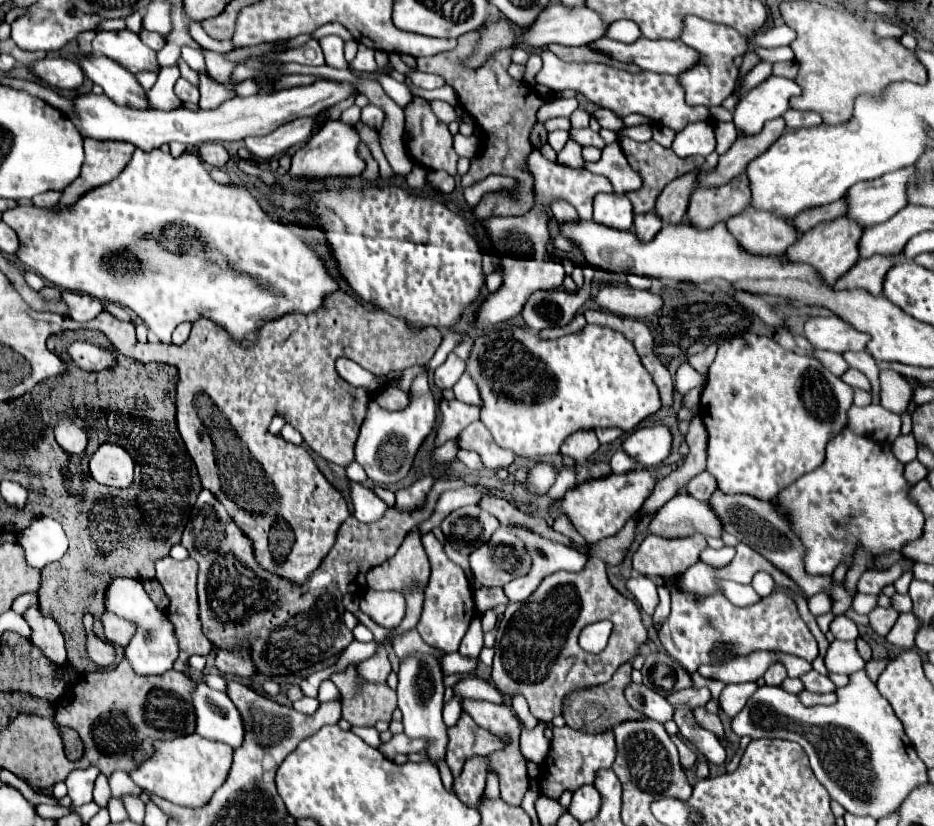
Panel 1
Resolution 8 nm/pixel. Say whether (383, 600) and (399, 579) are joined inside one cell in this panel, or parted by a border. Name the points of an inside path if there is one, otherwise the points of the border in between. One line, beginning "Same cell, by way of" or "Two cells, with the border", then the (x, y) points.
Two cells, with the border (368, 589), (374, 591), (397, 591), (404, 596), (406, 600), (404, 618), (397, 627), (391, 630)

